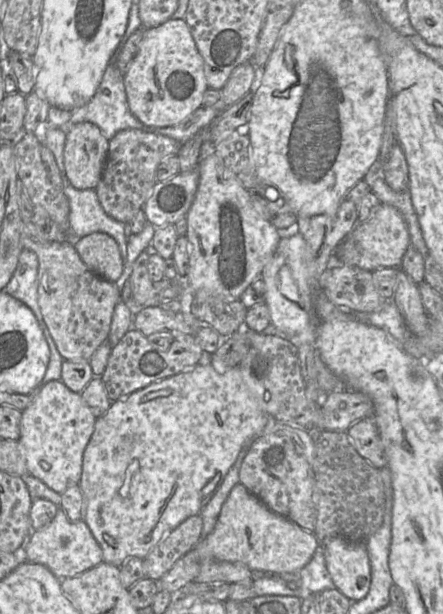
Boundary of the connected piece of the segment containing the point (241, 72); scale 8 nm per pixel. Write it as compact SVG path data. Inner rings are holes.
M245 62L233 69L224 87L220 90L219 101L212 107L223 112L235 105L248 92L250 92L255 78L255 67L250 62Z

